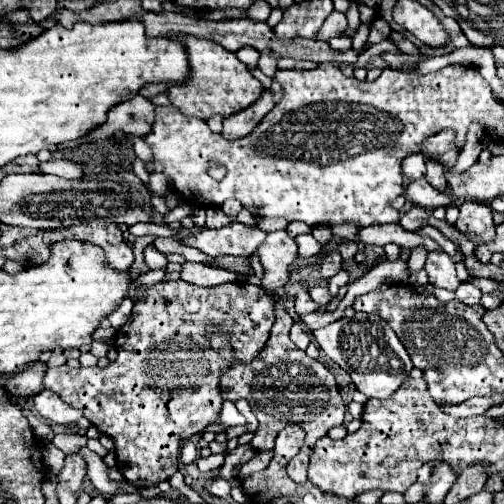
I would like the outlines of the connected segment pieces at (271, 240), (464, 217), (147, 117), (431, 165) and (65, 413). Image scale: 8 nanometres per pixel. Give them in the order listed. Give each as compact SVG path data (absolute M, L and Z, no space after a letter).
M275 231L255 249L255 255L263 265L264 276L261 279L248 278L247 283L273 291L287 283L287 269L297 259L297 245L285 231Z
M463 201L459 205L459 219L455 221L457 229L475 243L475 247L491 243L495 239L493 211L485 203Z
M139 93L129 101L113 105L107 121L101 125L103 137L113 137L115 131L133 133L137 137L147 135L153 125L153 109L155 105Z
M427 161L427 173L425 179L437 189L437 191L445 191L447 189L447 173L445 167L437 161Z
M39 391L37 395L33 395L33 405L39 411L41 417L49 419L51 423L59 423L59 425L69 425L69 423L77 423L79 417L83 417L81 411L69 407L67 403L63 403L57 393L53 391Z

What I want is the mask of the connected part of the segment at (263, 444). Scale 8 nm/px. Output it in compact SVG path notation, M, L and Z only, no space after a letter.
M279 303L275 305L275 315L277 319L271 329L271 337L265 345L265 351L259 353L259 359L251 363L241 363L233 359L231 365L221 373L219 385L223 399L233 403L245 399L251 405L255 417L259 419L259 427L251 439L255 451L271 449L275 433L281 431L287 423L297 423L303 427L303 431L307 433L305 443L301 451L287 463L287 473L295 483L305 483L307 463L313 453L313 447L317 439L327 435L331 427L343 425L345 403L339 395L333 373L321 361L311 359L305 351L297 349L289 339L289 329L293 325L293 319L285 313L285 309Z

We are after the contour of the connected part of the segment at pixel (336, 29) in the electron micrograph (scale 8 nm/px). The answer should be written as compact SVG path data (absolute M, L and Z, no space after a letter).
M333 11L333 13L327 17L327 21L323 23L323 27L319 29L316 40L329 41L331 37L337 37L337 35L341 35L343 31L347 31L347 27L349 27L349 23L347 23L345 13Z

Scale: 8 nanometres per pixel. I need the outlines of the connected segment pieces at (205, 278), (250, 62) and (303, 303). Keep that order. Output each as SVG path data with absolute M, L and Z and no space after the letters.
M183 263L181 269L181 279L199 287L211 287L211 285L221 285L229 281L237 281L237 275L233 271L221 269L221 267L207 267L207 265L197 265L197 263Z
M241 47L237 51L237 57L247 65L247 67L257 67L257 59L259 59L259 51L253 47Z
M305 289L297 291L297 295L295 295L295 313L297 313L297 315L313 313L313 311L317 311L317 309L319 309L319 305L311 301L311 297L309 297L309 293L307 293Z

